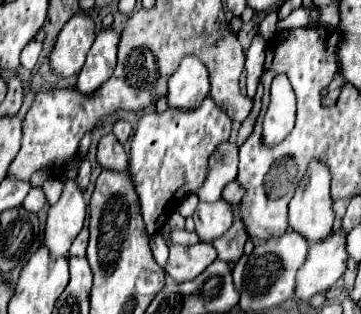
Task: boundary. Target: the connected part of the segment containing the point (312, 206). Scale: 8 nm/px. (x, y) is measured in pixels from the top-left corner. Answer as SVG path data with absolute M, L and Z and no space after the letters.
M312 162L304 180L300 182L294 198L290 200L290 222L288 228L300 232L308 244L316 244L326 240L332 234L334 212L332 212L332 198L330 198L330 172L322 162Z

